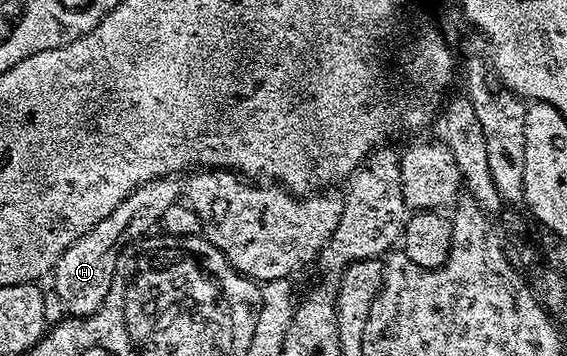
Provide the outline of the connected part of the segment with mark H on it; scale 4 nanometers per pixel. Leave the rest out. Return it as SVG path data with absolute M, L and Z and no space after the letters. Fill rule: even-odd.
M177 177L156 179L135 189L99 225L95 225L91 233L75 241L75 245L62 253L52 269L51 280L66 316L88 317L97 312L99 305L103 305L103 297L107 297L111 289L111 277L121 248L148 236L160 224L166 209L171 209L171 205L182 198L180 182L182 180Z

